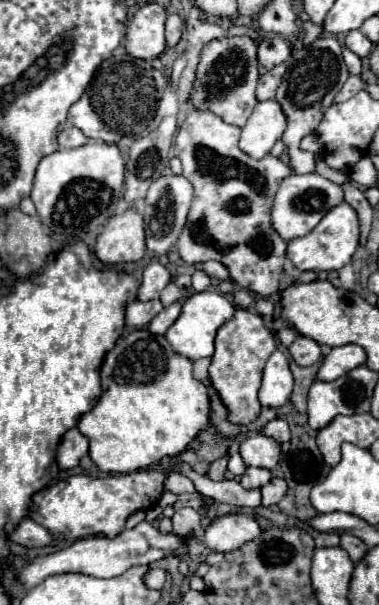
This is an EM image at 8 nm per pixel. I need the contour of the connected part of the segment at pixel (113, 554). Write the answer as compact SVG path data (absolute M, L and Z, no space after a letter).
M141 521L137 527L125 529L113 539L111 537L87 537L87 539L75 541L73 545L69 545L57 553L37 557L19 573L19 581L25 589L33 589L45 577L57 575L57 573L83 573L83 575L91 575L91 577L117 577L135 565L149 565L149 563L155 563L159 559L165 559L167 555L175 553L181 545L185 545L191 537L193 535L179 537L175 533L161 533L151 523Z

